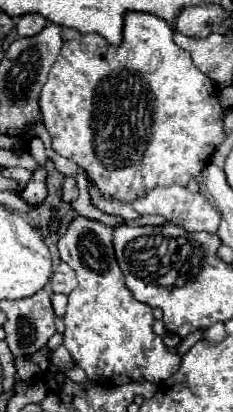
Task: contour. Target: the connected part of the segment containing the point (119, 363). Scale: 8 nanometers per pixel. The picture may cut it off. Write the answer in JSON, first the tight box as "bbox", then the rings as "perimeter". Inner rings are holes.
{"bbox":[58,217,180,387],"perimeter":[[[76,217],[58,241],[60,259],[74,269],[78,279],[78,287],[68,295],[64,347],[92,383],[116,387],[128,377],[162,383],[180,367],[180,355],[168,353],[162,337],[152,331],[152,307],[136,301],[126,287],[124,273],[114,259],[112,233],[114,229],[100,221]]]}

